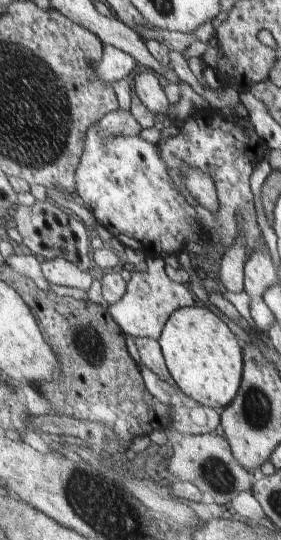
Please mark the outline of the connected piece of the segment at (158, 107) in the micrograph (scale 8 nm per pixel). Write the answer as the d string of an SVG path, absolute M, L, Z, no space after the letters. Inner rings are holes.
M143 68L131 80L138 98L153 115L169 115L169 100L163 92L164 81L160 76Z

